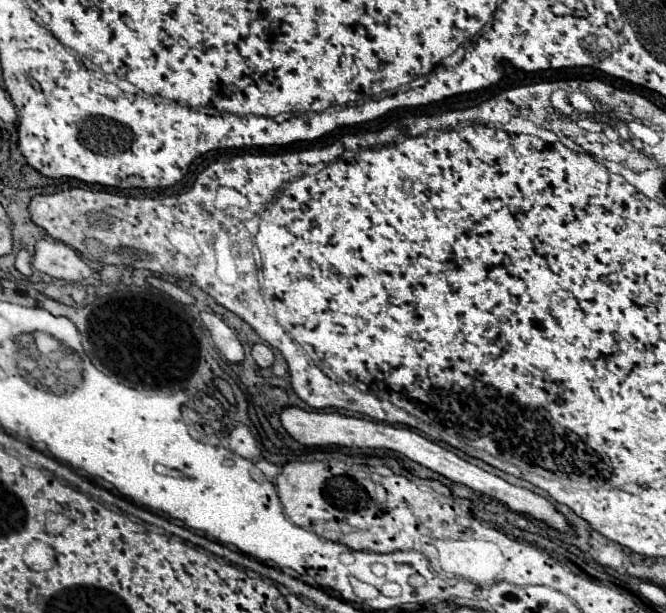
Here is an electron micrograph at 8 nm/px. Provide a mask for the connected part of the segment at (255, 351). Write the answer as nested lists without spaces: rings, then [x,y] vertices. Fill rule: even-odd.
[[[256,343],[256,345],[252,347],[252,357],[254,357],[254,361],[258,363],[258,367],[270,367],[272,361],[274,361],[272,349],[270,349],[268,345],[264,345],[264,343]]]

